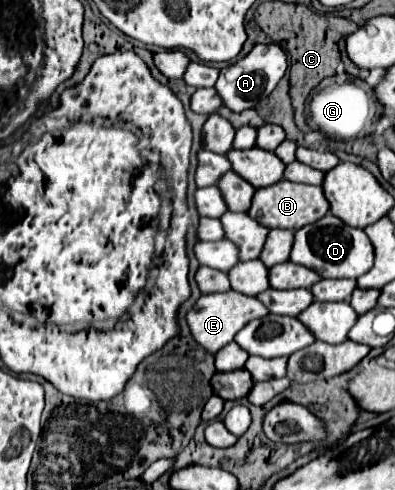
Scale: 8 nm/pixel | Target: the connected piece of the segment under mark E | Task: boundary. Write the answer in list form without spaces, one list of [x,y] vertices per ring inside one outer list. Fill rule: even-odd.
[[[227,290],[227,292],[219,292],[219,294],[205,294],[201,296],[195,306],[185,314],[185,320],[187,320],[187,326],[191,330],[191,336],[193,340],[203,346],[207,352],[215,354],[217,350],[221,350],[225,344],[233,342],[233,336],[249,322],[249,320],[255,320],[255,318],[261,318],[269,314],[269,310],[257,302],[257,298],[253,296],[245,296],[241,292],[233,292],[233,290]]]

